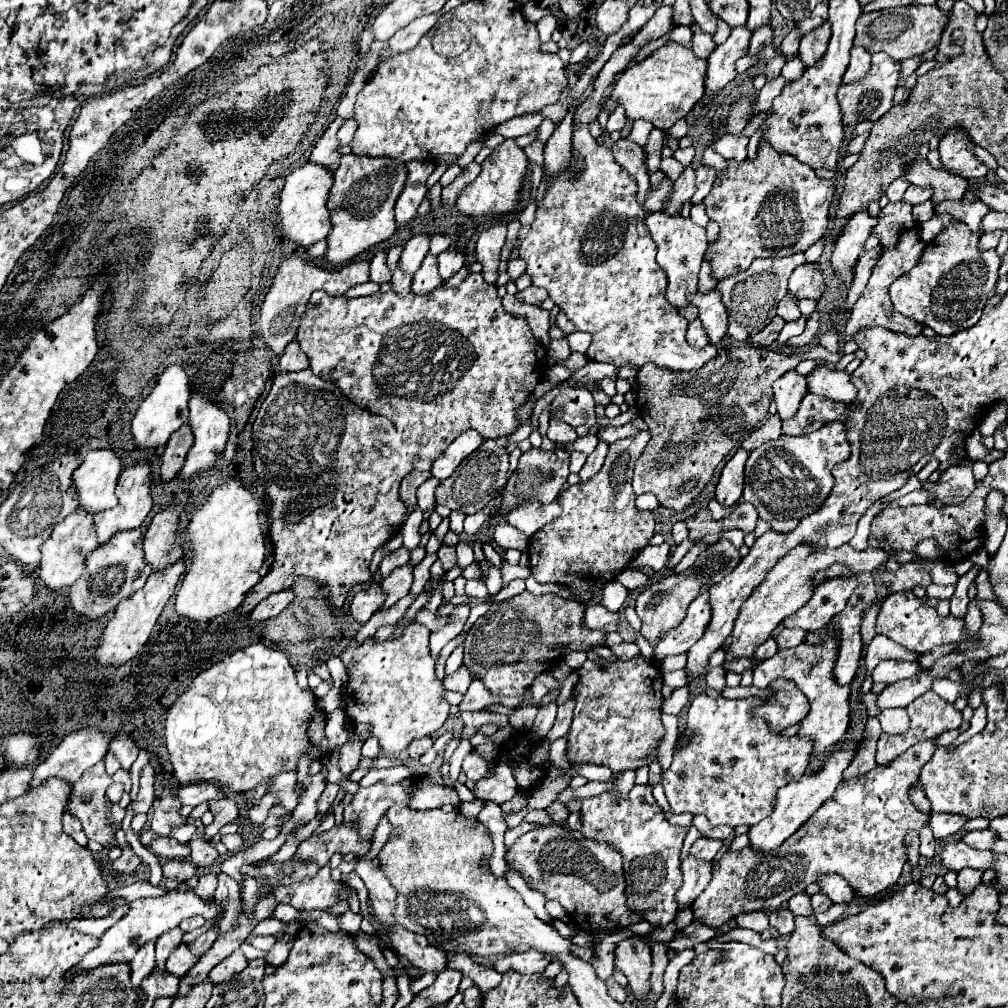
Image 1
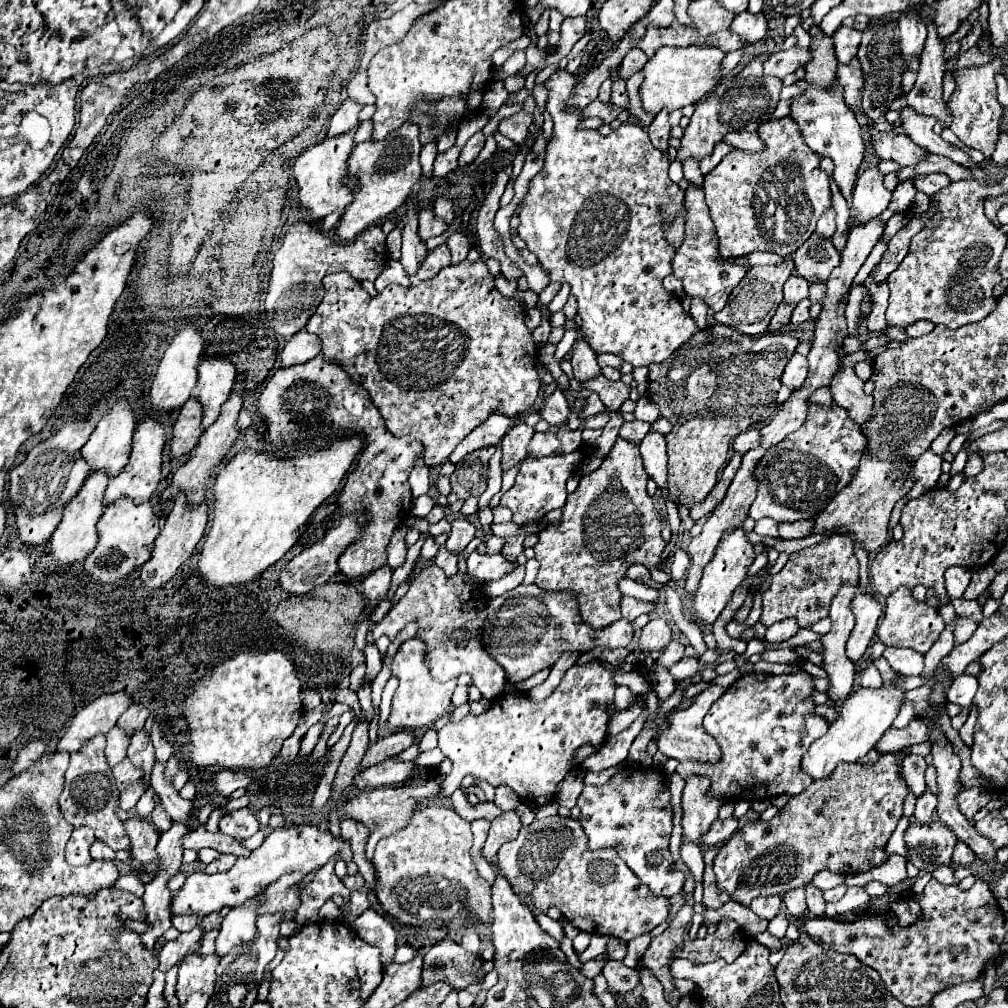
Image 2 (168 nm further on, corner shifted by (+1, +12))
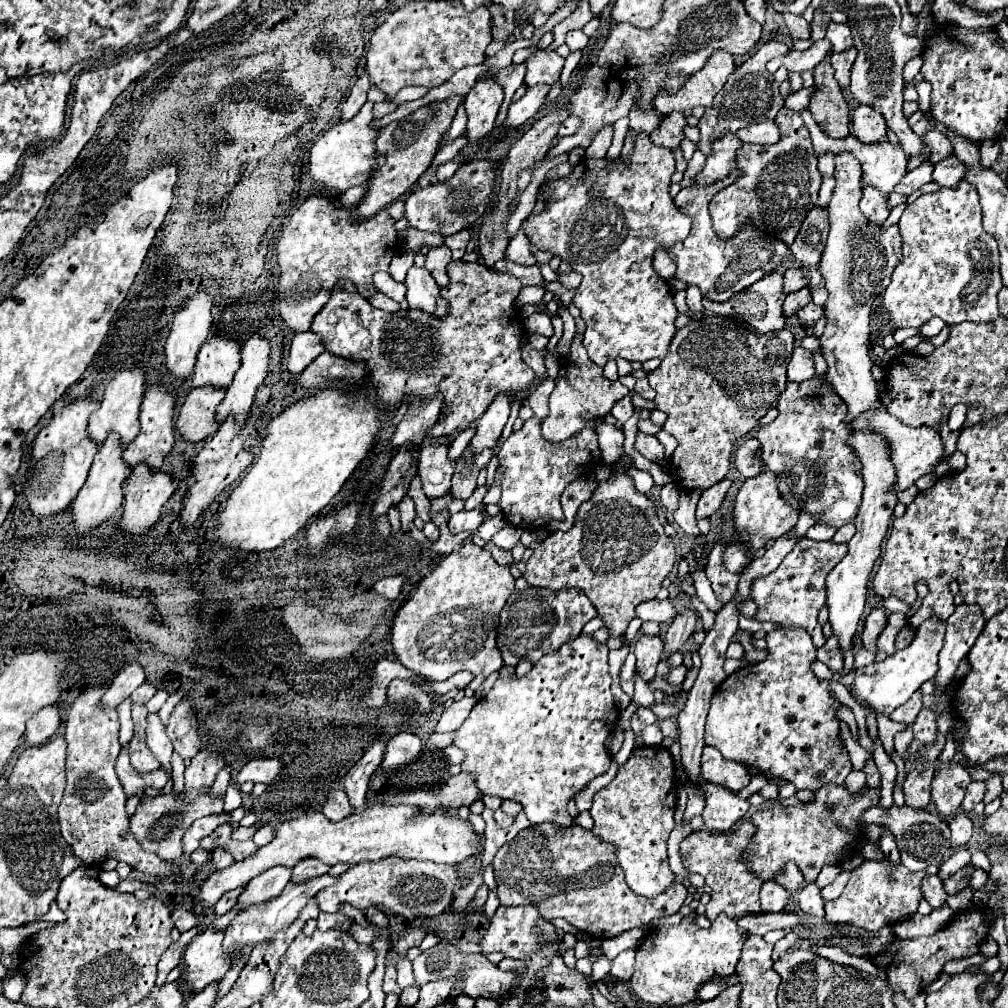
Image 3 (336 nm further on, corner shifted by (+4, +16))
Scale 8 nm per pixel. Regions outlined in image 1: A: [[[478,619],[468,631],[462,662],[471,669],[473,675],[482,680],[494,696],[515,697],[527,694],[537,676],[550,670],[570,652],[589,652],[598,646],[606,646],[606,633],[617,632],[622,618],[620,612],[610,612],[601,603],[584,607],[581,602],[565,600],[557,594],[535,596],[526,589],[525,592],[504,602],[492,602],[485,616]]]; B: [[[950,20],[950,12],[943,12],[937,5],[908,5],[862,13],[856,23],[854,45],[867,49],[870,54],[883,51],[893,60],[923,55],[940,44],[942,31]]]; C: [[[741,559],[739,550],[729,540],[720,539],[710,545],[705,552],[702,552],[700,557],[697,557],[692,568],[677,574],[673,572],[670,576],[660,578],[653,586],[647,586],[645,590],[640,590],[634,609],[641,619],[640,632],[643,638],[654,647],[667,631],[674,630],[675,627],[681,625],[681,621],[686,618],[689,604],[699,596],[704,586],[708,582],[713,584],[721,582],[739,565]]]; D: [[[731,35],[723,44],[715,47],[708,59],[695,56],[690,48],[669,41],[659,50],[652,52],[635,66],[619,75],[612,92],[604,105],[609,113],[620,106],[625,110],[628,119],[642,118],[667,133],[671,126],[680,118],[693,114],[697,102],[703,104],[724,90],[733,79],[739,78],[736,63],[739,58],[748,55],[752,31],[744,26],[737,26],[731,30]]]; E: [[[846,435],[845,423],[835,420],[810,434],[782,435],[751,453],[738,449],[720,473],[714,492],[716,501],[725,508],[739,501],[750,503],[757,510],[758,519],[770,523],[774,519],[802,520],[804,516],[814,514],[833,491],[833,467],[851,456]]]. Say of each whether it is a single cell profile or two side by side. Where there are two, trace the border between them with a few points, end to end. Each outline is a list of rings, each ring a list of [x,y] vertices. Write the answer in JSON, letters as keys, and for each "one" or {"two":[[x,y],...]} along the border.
{"A":{"two":[[586,607],[583,612],[582,621],[590,628],[601,629],[606,632]]},"B":"one","C":"one","D":{"two":[[707,59],[704,79],[704,99]]},"E":{"two":[[750,453],[743,468],[742,500]]}}

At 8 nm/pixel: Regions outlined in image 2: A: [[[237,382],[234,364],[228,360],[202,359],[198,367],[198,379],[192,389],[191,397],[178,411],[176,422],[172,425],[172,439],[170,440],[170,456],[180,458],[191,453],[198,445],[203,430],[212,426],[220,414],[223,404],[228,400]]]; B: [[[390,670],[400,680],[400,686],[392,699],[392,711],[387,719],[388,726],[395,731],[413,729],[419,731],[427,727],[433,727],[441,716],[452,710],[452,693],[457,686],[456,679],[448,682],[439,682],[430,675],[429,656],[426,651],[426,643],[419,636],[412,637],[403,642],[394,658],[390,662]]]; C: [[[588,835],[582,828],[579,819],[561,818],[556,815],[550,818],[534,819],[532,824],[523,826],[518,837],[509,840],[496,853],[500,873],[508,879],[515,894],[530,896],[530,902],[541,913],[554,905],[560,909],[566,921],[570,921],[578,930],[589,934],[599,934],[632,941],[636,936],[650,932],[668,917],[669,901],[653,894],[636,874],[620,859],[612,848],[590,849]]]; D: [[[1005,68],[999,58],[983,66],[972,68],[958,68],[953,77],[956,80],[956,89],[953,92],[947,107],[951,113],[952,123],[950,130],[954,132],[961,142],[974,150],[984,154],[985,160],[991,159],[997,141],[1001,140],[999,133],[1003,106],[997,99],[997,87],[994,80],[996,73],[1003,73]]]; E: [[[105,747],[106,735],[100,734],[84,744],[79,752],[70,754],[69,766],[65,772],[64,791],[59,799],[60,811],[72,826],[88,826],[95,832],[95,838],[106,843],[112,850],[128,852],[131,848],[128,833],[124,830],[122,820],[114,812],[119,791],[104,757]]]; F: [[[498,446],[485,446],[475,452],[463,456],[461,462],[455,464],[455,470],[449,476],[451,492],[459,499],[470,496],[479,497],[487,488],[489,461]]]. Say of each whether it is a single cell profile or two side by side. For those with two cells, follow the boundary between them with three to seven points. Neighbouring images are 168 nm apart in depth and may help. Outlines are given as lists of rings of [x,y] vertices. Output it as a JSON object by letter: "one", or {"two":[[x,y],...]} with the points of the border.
{"A":{"two":[[191,398],[194,398],[200,405],[200,424],[203,429]]},"B":"one","C":"one","D":"one","E":"one","F":"one"}

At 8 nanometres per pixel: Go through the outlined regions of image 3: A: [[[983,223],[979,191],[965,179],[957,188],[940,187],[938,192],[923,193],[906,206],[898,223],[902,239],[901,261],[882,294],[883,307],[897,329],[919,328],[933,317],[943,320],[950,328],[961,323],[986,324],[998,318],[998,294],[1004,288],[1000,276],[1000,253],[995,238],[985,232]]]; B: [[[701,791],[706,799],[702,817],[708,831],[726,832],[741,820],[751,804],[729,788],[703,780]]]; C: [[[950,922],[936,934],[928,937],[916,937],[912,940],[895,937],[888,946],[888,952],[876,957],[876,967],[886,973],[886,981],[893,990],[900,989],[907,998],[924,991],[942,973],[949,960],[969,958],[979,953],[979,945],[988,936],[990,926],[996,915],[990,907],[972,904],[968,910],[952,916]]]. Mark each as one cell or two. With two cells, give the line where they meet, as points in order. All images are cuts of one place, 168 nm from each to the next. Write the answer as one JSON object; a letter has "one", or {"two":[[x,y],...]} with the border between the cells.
{"A":"one","B":"one","C":"one"}

